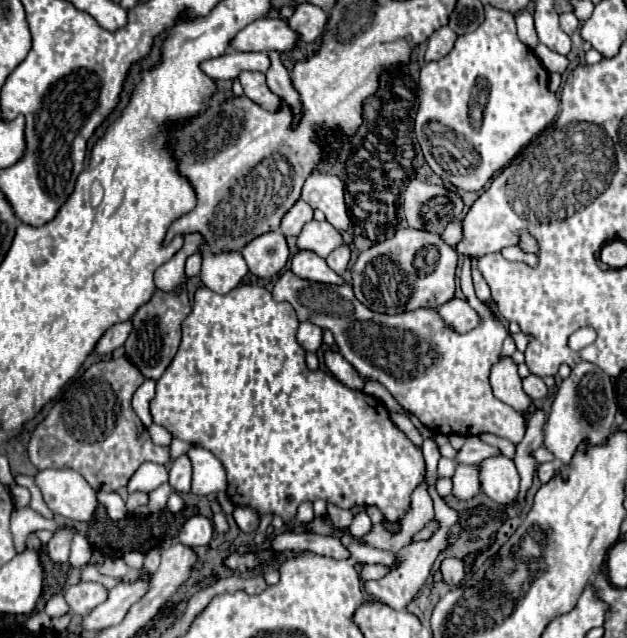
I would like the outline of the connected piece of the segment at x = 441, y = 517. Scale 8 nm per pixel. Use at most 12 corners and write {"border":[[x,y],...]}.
{"border":[[430,484],[438,528],[398,554],[400,564],[364,582],[370,596],[404,610],[446,548],[450,528],[466,516]]}

